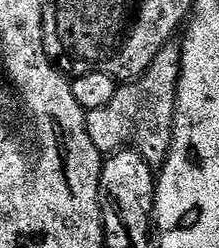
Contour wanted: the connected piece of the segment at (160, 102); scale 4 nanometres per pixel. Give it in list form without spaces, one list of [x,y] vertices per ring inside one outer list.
[[[174,41],[165,43],[139,79],[119,86],[104,109],[87,114],[86,132],[92,139],[92,145],[96,145],[96,149],[103,153],[113,153],[122,148],[137,151],[147,163],[161,165],[166,159],[174,132],[174,109],[181,68],[181,46]]]

